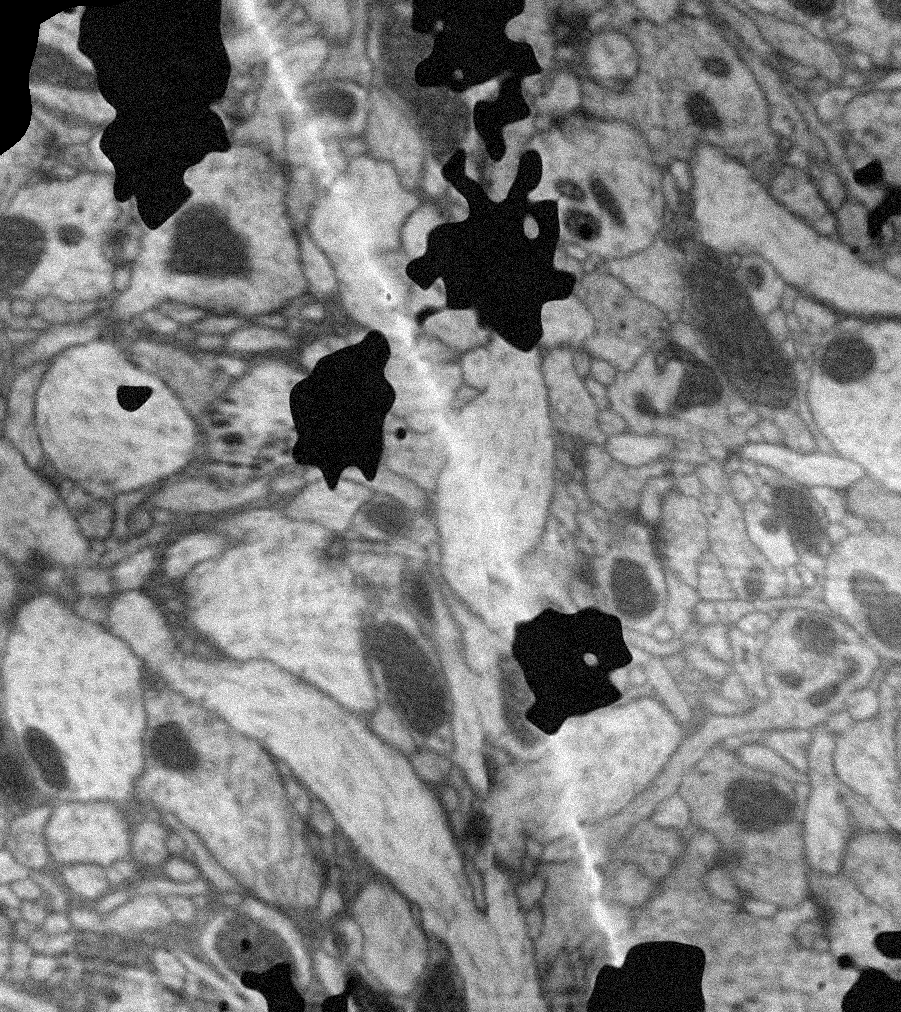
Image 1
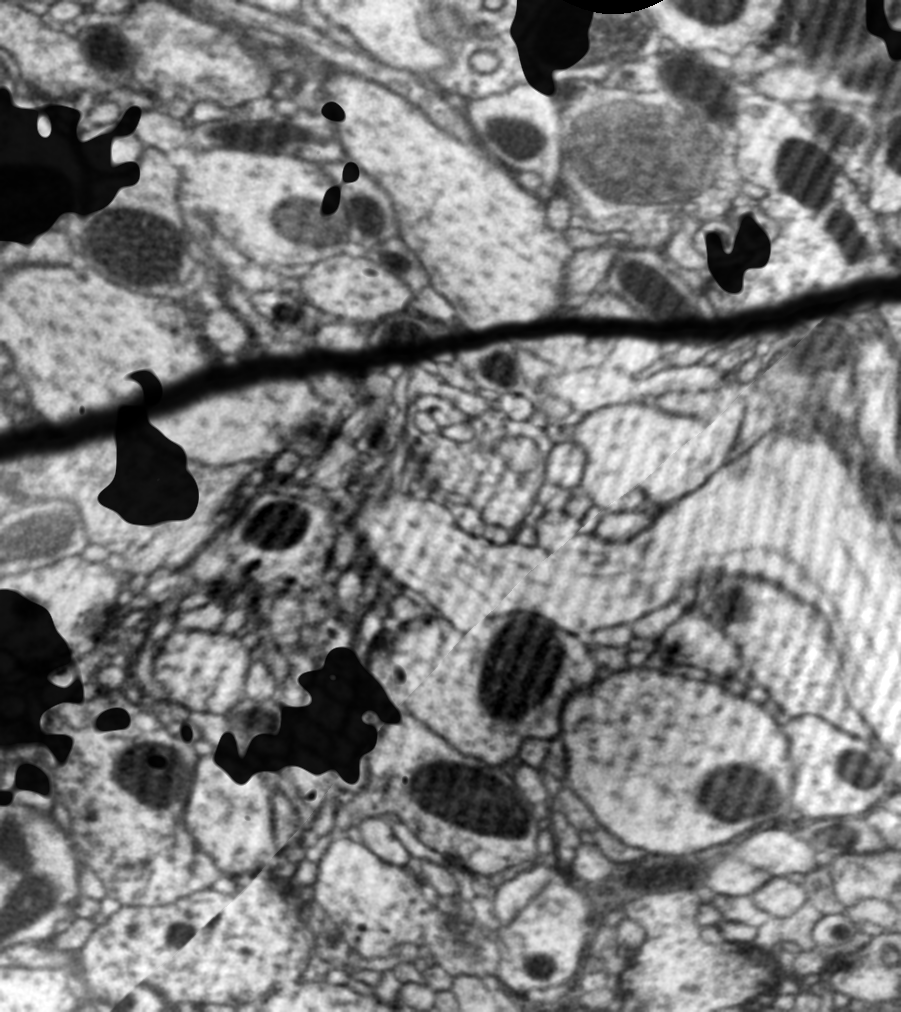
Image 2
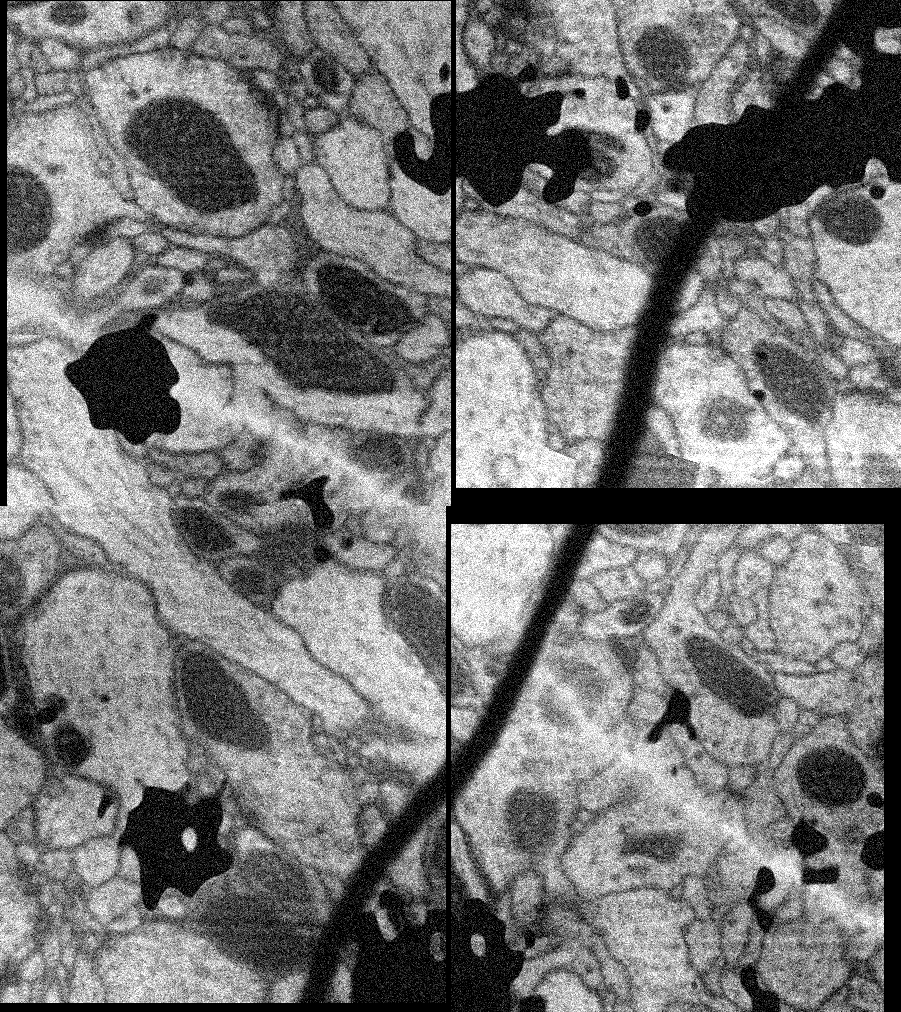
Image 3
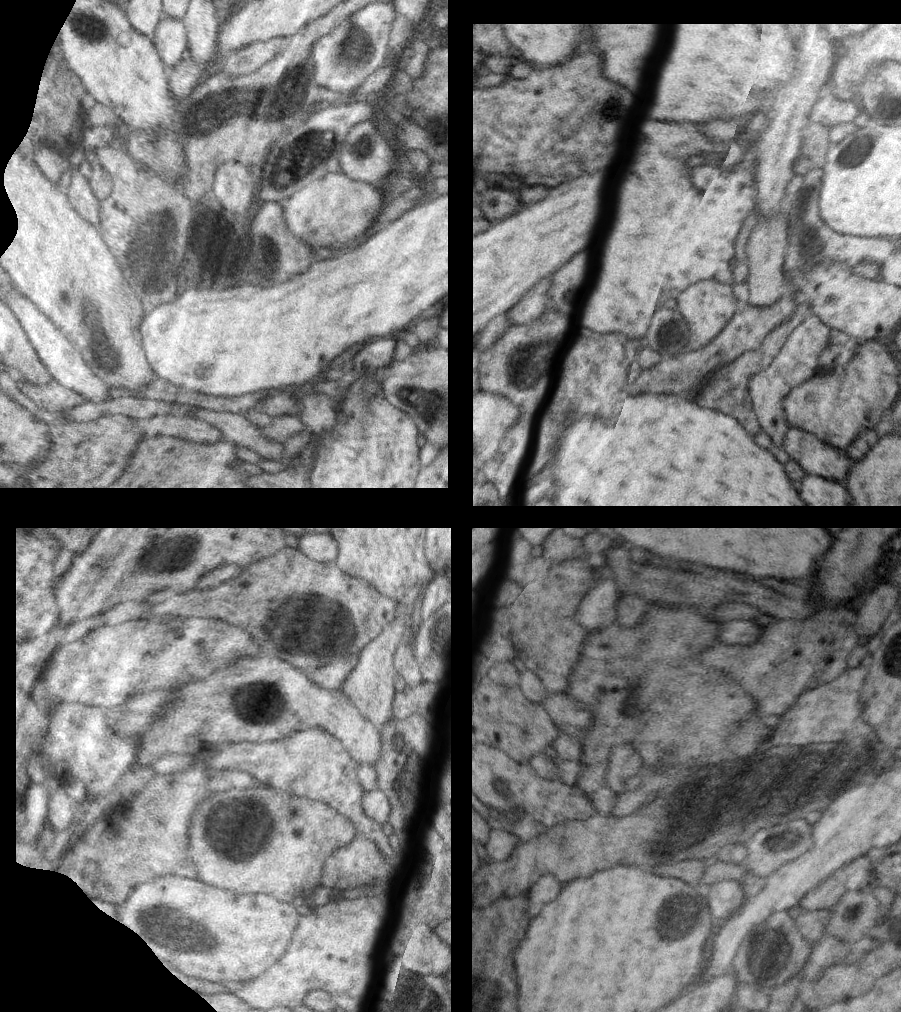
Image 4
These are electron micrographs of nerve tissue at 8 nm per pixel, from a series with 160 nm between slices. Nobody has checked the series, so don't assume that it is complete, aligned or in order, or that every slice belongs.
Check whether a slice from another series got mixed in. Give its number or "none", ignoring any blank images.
2

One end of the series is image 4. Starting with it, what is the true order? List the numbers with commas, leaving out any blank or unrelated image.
4, 1, 3

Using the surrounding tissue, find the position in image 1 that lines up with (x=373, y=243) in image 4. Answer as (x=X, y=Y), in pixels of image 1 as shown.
(x=399, y=887)

